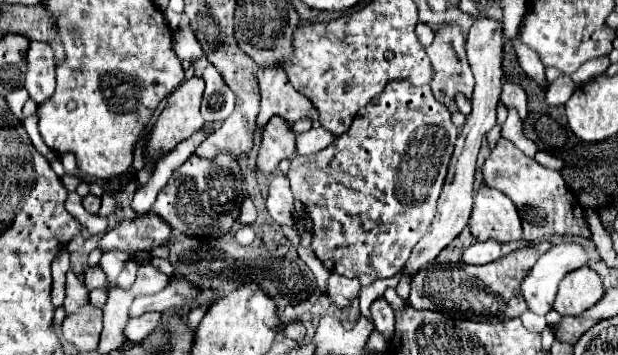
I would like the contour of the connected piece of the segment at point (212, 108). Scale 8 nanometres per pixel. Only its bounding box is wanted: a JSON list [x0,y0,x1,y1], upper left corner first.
[202,64,234,122]

